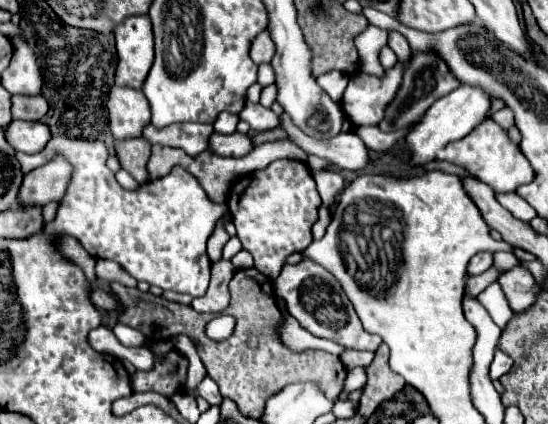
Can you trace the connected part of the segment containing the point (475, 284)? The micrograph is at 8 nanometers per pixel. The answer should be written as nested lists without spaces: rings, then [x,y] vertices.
[[[492,267],[492,269],[488,269],[488,271],[484,271],[482,275],[476,275],[476,277],[470,277],[468,281],[466,281],[466,293],[472,293],[472,295],[478,295],[478,293],[482,293],[490,283],[494,283],[498,277],[500,277],[500,269],[496,269],[496,267]]]

